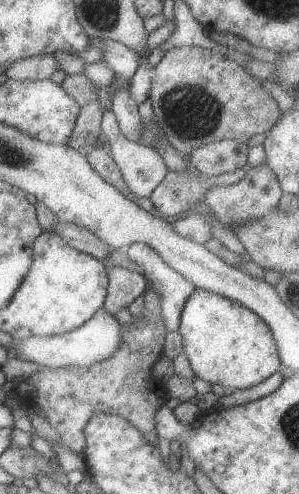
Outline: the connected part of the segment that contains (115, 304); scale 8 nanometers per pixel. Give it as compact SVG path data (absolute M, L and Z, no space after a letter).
M122 267L108 268L107 280L107 294L102 307L111 316L115 316L119 310L127 308L131 301L139 295L143 295L148 287L143 275Z

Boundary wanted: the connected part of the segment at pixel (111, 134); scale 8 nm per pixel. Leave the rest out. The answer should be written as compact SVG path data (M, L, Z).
M102 111L102 119L100 122L100 132L102 138L107 142L110 149L110 156L115 162L115 166L119 169L123 182L127 184L129 192L137 198L147 198L153 189L165 178L168 168L163 162L163 158L157 154L157 151L150 146L145 146L139 142L131 142L121 134L118 128L118 122L112 111Z

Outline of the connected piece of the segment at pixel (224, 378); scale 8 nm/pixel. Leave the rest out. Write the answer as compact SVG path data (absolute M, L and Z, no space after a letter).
M195 288L183 304L178 324L182 347L194 378L232 391L259 384L281 370L271 330L255 312L239 302Z

